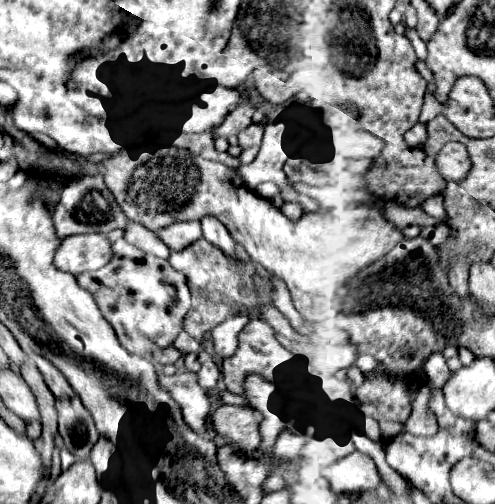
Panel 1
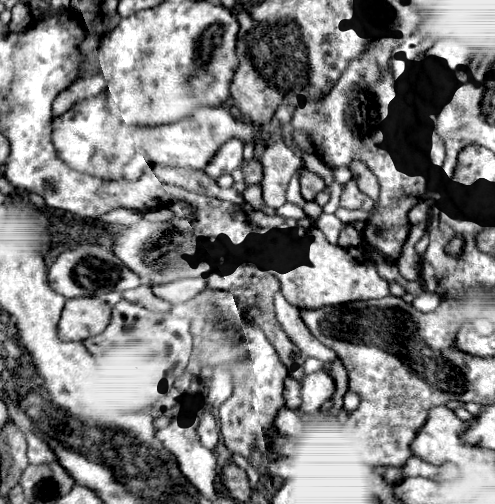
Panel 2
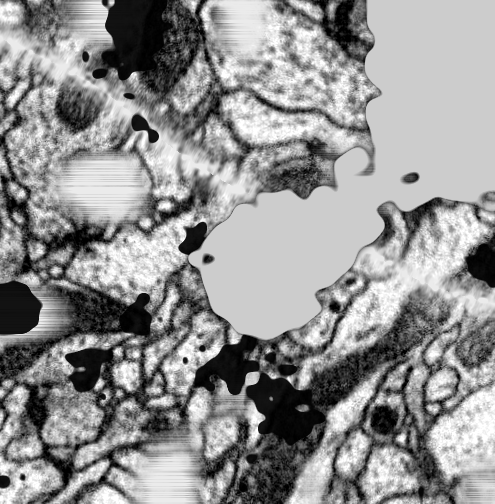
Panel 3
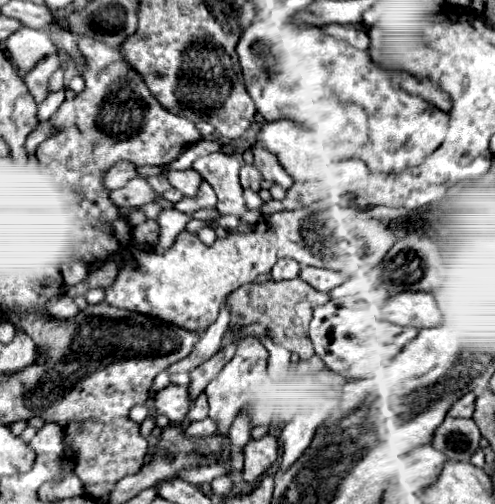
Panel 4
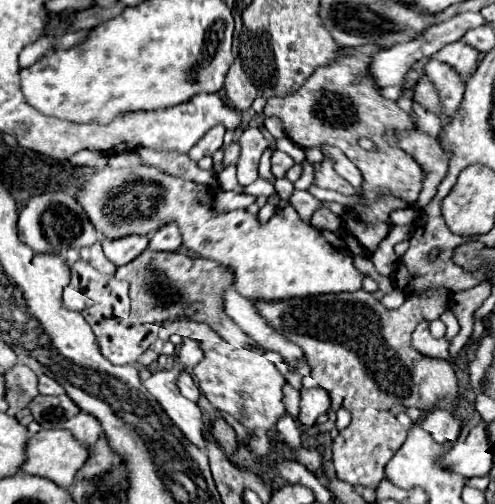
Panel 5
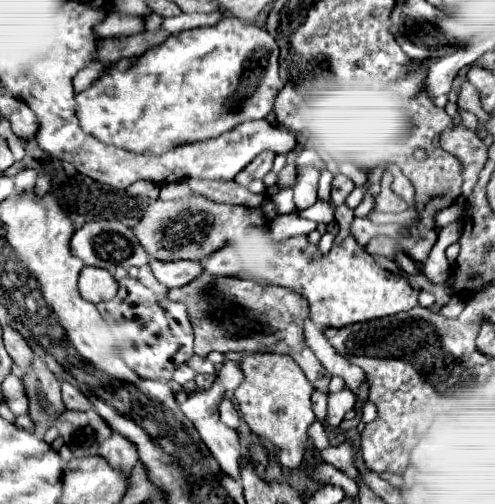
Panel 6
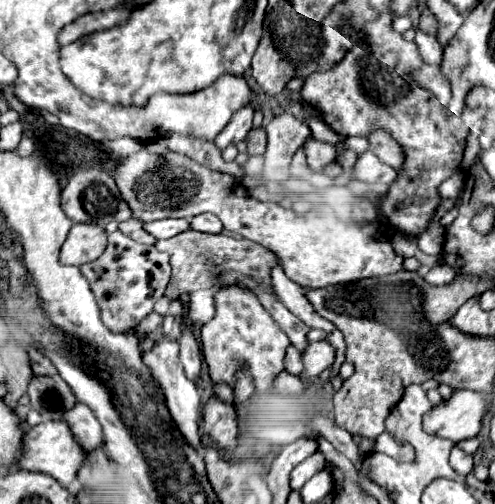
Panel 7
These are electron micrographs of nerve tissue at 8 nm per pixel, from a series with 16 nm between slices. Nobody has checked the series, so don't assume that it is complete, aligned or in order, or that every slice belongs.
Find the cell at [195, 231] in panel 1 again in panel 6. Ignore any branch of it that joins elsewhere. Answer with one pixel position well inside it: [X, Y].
[180, 274]

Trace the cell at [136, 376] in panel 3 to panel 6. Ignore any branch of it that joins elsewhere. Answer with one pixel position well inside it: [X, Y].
[341, 404]

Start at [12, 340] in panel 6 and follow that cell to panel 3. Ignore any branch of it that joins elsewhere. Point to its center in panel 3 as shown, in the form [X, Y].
[434, 350]

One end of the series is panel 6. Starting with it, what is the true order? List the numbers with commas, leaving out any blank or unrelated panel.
6, 5, 2, 7, 4, 3, 1

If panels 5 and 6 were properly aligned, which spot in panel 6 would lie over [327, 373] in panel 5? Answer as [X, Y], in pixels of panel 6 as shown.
[385, 387]

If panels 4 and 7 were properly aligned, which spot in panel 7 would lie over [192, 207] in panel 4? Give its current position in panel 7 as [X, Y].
[314, 180]

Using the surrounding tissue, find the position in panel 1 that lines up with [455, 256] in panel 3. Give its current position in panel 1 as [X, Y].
[4, 230]

